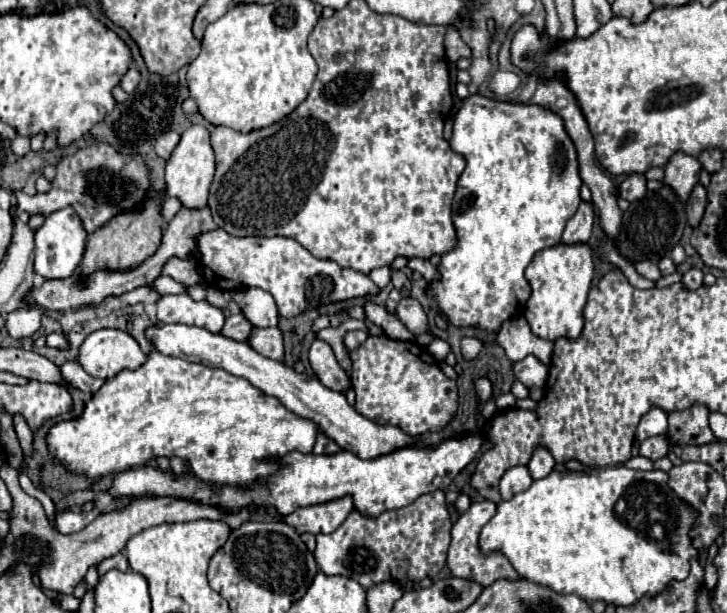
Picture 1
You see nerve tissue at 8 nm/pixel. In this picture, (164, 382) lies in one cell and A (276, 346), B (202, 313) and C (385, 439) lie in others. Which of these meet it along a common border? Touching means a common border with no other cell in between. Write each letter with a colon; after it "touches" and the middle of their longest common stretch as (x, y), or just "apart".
A: apart
B: apart
C: touches (243, 378)

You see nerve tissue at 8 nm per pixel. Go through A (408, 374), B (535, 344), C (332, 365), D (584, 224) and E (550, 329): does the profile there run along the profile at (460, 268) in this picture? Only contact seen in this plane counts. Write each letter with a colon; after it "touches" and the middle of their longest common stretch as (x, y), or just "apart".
A: apart
B: touches (508, 318)
C: apart
D: touches (568, 220)
E: touches (525, 271)

